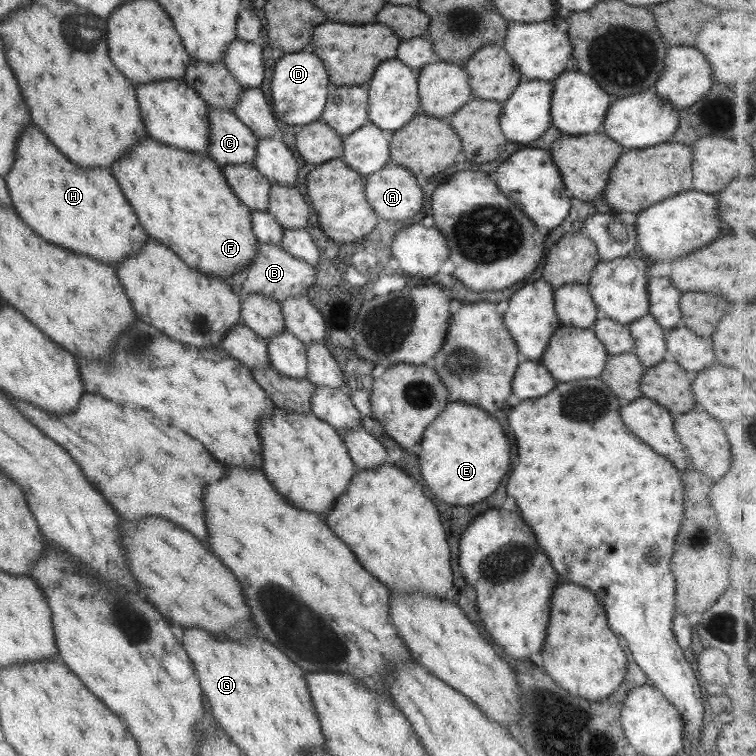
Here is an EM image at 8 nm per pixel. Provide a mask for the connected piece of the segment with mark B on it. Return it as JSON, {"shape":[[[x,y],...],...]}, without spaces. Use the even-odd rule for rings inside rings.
{"shape":[[[258,243],[255,246],[255,256],[251,258],[251,262],[244,266],[243,271],[236,273],[229,280],[231,290],[241,299],[245,298],[247,294],[263,294],[278,303],[283,298],[306,292],[314,282],[315,270],[310,264],[293,258],[279,245],[267,243]]]}

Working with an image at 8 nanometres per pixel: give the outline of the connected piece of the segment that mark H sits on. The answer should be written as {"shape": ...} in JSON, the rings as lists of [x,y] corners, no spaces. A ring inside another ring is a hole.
{"shape":[[[27,126],[21,132],[15,148],[15,162],[5,176],[5,184],[19,218],[43,240],[75,254],[91,256],[107,266],[115,266],[119,260],[127,258],[127,254],[135,254],[139,246],[143,246],[143,242],[147,240],[147,234],[143,232],[131,206],[123,198],[115,178],[109,174],[109,168],[83,170],[73,166],[55,150],[55,146],[47,142],[47,138],[35,126]]]}

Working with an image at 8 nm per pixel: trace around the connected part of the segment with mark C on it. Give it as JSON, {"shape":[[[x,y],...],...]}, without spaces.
{"shape":[[[208,108],[207,110],[207,137],[209,158],[222,168],[231,164],[249,164],[255,158],[256,136],[229,110],[221,108]]]}

